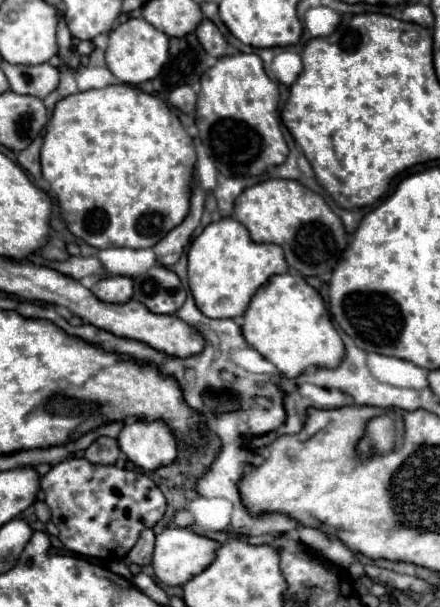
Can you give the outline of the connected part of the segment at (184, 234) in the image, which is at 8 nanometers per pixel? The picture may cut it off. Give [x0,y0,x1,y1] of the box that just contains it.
[155,185,205,267]

